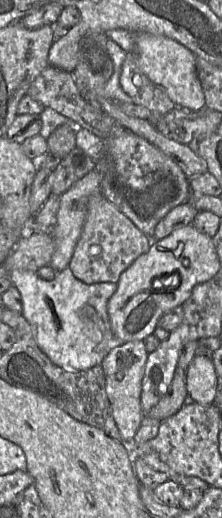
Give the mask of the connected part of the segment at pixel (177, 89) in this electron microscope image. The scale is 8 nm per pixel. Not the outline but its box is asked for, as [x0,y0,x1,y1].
[133,32,206,111]

